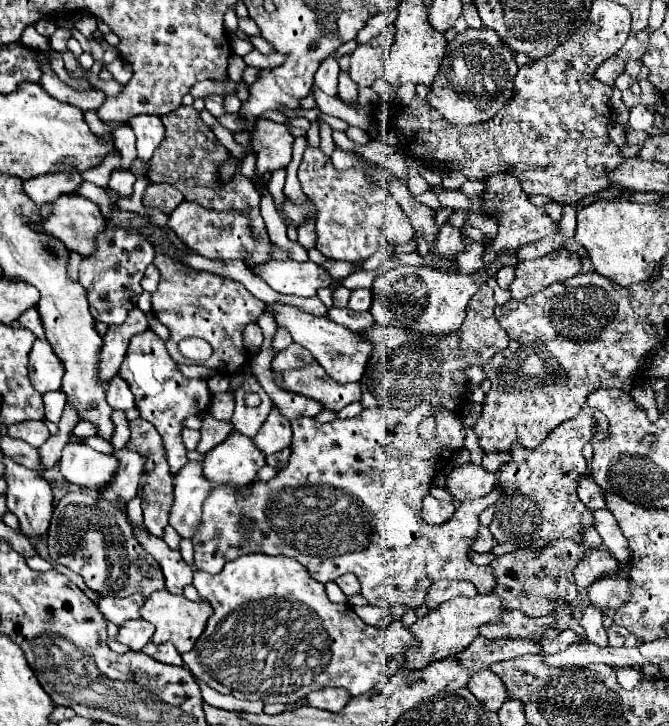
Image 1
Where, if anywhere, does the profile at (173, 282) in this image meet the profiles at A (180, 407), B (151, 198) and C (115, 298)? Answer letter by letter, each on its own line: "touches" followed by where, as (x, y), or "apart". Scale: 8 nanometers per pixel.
A: touches (169, 354)
B: apart
C: touches (158, 272)

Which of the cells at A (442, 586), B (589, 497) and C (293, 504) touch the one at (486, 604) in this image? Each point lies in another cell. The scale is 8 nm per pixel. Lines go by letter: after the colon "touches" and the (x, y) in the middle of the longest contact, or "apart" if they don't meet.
A: touches (453, 598)
B: apart
C: touches (485, 593)

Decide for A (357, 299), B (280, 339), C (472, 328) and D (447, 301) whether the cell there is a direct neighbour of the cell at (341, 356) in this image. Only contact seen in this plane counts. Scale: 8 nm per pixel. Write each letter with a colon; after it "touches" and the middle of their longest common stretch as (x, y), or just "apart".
A: apart
B: touches (287, 332)
C: touches (369, 343)
D: apart

